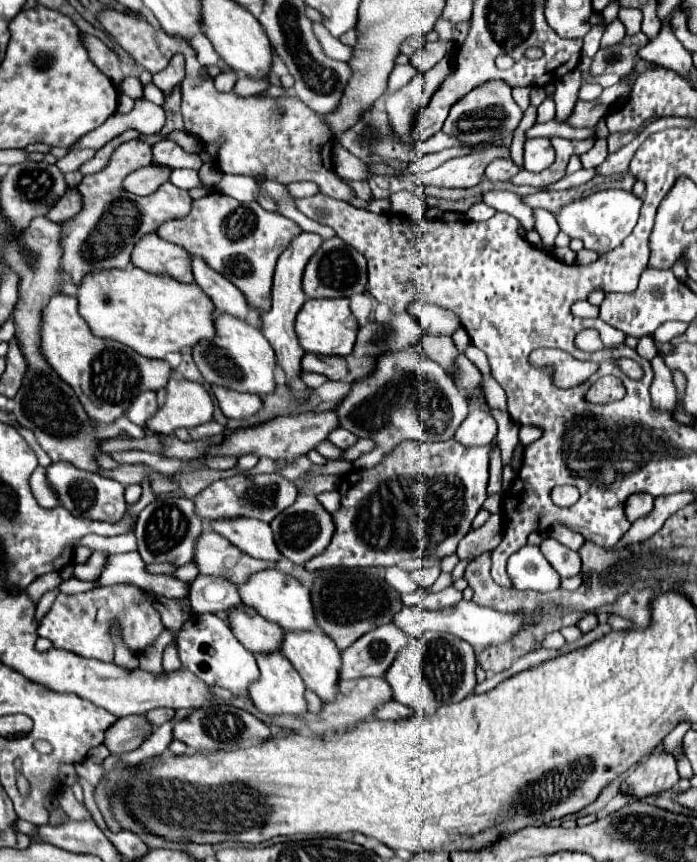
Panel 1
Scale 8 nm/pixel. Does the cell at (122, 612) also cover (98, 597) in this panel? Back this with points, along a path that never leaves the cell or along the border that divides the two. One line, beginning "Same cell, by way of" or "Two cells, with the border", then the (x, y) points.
Same cell, by way of (112, 597)

